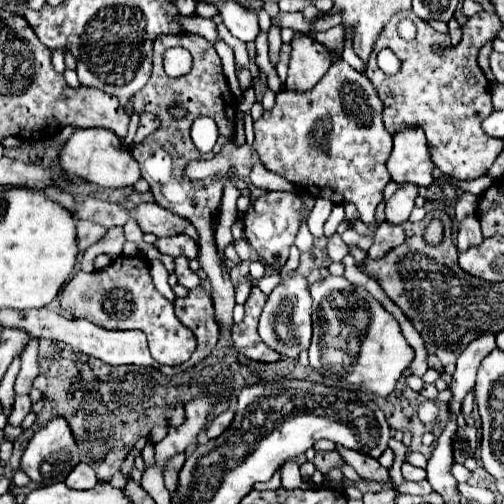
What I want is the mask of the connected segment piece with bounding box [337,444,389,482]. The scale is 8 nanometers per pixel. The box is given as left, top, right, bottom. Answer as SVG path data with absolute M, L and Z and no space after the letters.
M337 444L337 450L339 450L339 454L345 458L345 462L347 462L349 466L353 466L353 470L355 470L361 478L365 478L365 480L377 480L377 482L389 478L387 468L383 468L375 458L367 458L367 456L361 454L361 452L353 452L353 450L343 448L343 446L339 446L339 444Z

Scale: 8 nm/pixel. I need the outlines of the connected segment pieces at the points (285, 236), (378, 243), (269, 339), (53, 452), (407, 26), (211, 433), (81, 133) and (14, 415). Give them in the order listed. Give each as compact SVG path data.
M267 192L251 204L249 212L245 212L245 218L243 218L245 236L249 244L259 252L263 262L279 264L279 266L283 258L287 262L289 246L295 242L295 234L299 230L301 208L303 208L301 198L295 192Z
M383 220L375 232L373 246L369 248L369 258L383 258L393 246L399 246L405 240L405 232L401 224L393 224Z
M293 272L291 276L283 278L283 282L269 294L263 314L259 318L259 336L269 348L277 350L281 356L299 358L299 354L303 350L309 350L311 344L313 334L311 316L313 316L313 298L309 294L309 284L305 276Z
M53 416L39 432L35 432L21 456L23 472L33 482L45 484L45 486L53 484L53 482L63 482L67 478L67 474L73 470L73 466L77 466L77 464L79 464L77 442L75 442L75 436L63 416Z
M404 18L398 24L398 32L405 40L412 41L416 36L416 26L409 18Z
M225 410L223 414L219 414L219 416L207 426L207 430L205 430L207 438L217 438L219 434L223 434L223 432L231 426L231 422L233 422L233 412L231 412L231 410Z
M75 128L71 138L59 150L59 164L67 174L85 178L105 188L133 186L141 178L139 166L131 158L131 152L123 150L121 138L105 128Z
M15 396L15 404L13 404L13 410L11 410L11 416L7 418L7 422L11 426L19 426L29 410L31 410L29 396Z

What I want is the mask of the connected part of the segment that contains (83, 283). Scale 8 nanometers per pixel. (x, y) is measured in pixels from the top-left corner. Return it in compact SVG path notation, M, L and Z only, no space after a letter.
M119 256L99 274L77 272L59 292L61 308L73 318L85 318L101 328L125 330L139 328L147 334L149 350L153 358L161 364L183 364L191 358L197 348L197 338L193 330L183 326L175 312L173 304L155 290L153 278L149 274L149 264L143 256Z

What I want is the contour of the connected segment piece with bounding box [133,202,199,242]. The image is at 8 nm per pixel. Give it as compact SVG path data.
M155 202L137 204L135 210L133 210L133 218L137 220L137 224L139 224L139 228L143 232L153 232L157 238L175 236L175 234L187 234L195 242L199 242L199 234L197 234L195 226L189 220L185 220L185 218L165 210L165 208L161 208Z

